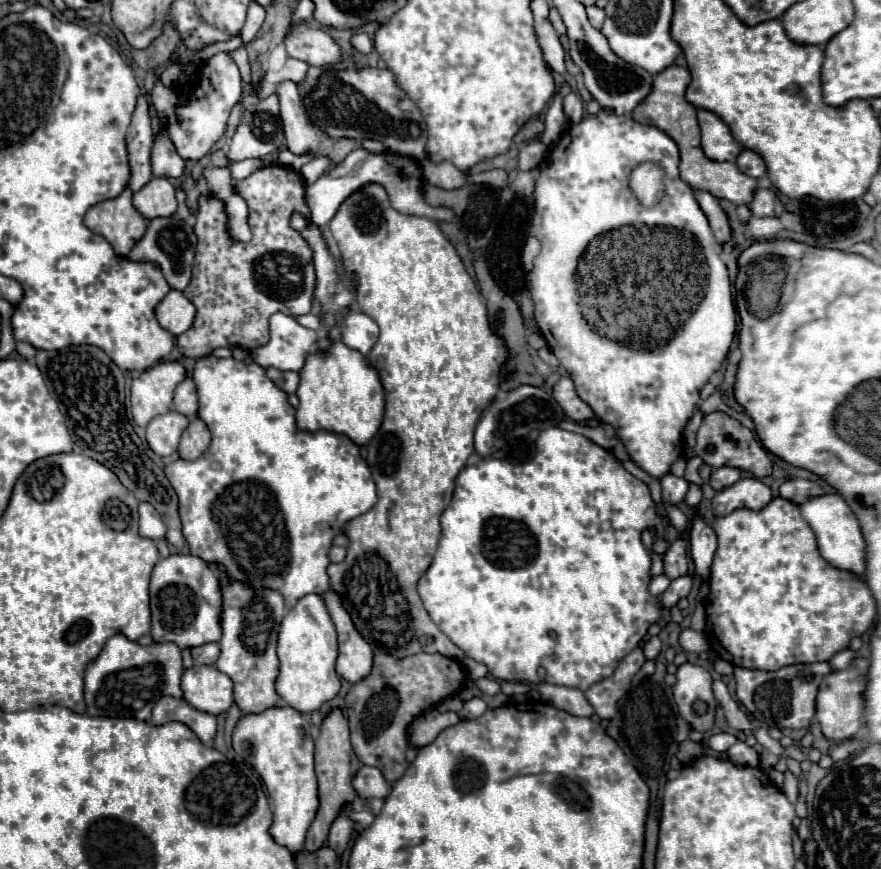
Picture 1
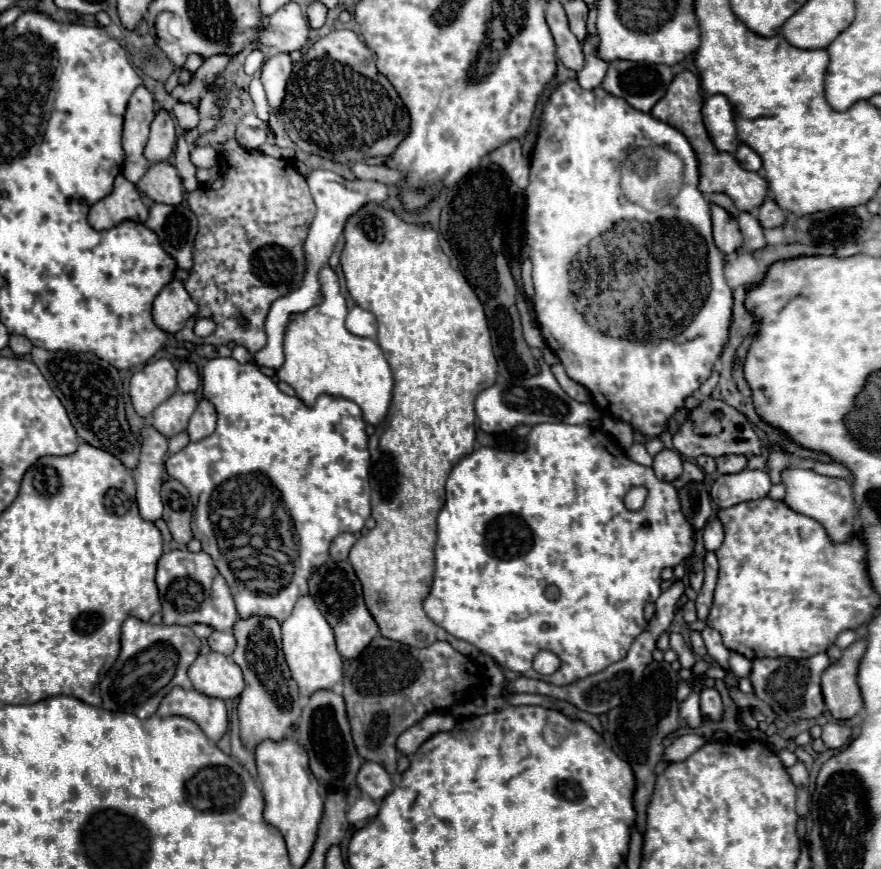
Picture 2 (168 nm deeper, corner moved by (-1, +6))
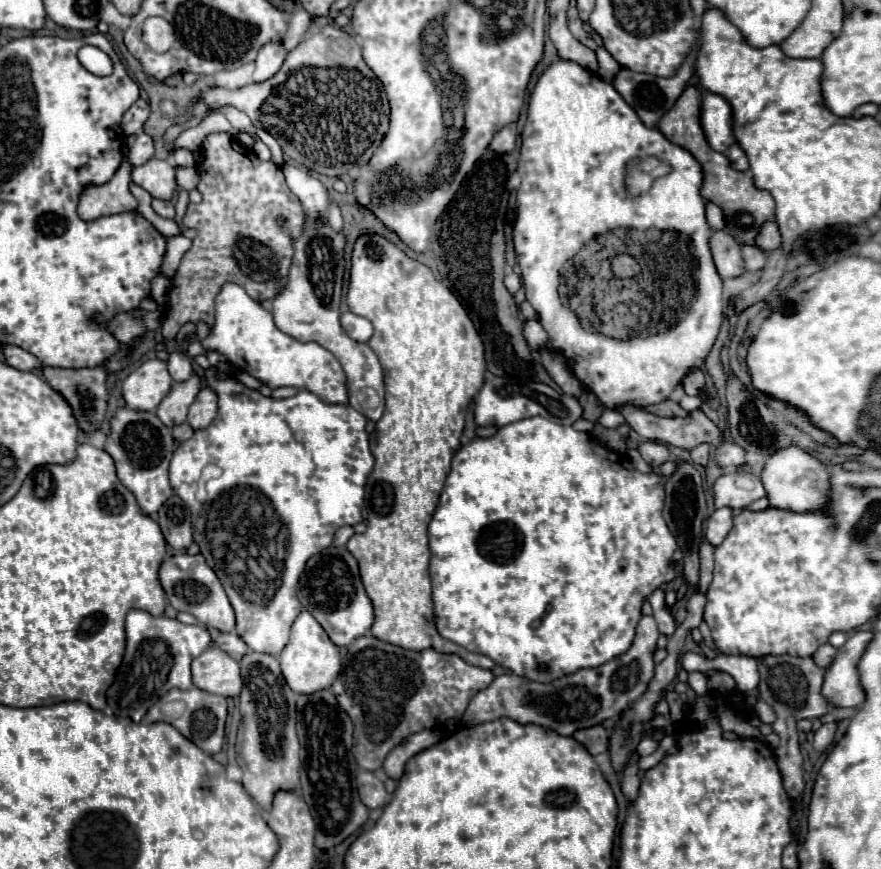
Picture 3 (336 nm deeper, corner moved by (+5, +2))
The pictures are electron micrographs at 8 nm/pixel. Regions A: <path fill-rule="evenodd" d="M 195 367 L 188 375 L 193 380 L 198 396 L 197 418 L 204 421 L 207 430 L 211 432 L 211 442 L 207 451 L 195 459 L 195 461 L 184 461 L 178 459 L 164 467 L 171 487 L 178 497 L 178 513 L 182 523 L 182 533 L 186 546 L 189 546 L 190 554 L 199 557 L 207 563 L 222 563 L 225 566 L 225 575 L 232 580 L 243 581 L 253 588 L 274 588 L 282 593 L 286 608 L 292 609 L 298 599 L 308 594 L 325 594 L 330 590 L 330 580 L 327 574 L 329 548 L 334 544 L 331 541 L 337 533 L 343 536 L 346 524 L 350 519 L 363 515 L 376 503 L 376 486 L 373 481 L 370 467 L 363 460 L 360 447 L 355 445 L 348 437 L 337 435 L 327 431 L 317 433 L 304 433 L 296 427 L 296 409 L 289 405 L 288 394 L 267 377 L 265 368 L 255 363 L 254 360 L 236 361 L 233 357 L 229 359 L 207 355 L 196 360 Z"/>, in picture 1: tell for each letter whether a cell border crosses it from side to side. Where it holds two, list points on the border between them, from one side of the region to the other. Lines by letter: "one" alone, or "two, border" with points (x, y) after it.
A: one

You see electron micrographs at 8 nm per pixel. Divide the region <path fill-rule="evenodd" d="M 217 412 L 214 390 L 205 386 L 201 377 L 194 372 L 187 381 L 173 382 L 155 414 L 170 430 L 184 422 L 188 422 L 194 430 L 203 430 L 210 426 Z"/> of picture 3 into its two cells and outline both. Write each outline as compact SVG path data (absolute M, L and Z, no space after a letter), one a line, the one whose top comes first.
M196 372L187 381L173 382L170 391L155 411L160 422L170 430L186 422L188 409L194 403L202 385L202 379Z
M203 384L194 398L194 403L188 409L186 422L194 430L203 430L210 426L217 412L217 397L214 390Z

